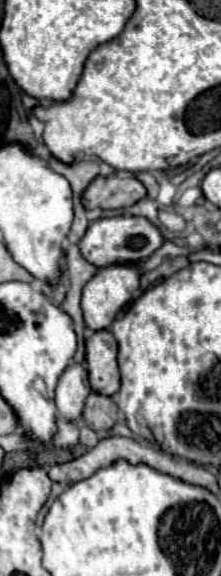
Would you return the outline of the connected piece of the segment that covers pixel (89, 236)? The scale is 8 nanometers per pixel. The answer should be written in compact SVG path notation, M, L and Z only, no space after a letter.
M109 217L93 221L87 227L87 233L79 241L81 255L95 267L107 267L111 263L131 263L147 259L155 249L159 249L163 237L159 229L149 223L145 217Z

